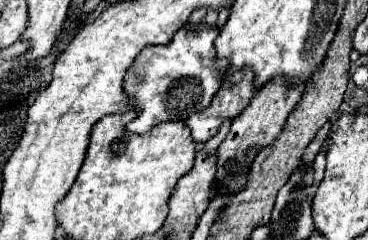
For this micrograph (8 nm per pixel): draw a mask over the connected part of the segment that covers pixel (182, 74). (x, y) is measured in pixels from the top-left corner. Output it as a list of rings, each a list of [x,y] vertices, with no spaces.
[[[202,25],[200,29],[182,27],[168,45],[146,45],[124,77],[124,93],[138,111],[136,119],[126,125],[130,133],[150,133],[152,127],[166,121],[186,121],[192,113],[206,109],[220,85],[220,61],[216,61],[214,37],[218,29]]]

